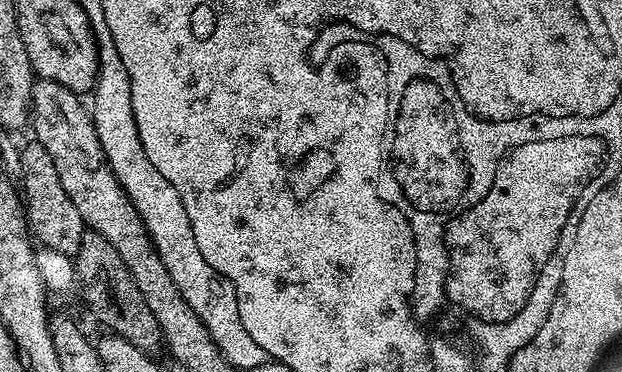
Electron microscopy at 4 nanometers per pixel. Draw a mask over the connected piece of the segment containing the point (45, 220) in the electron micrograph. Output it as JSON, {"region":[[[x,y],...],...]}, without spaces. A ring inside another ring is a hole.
{"region":[[[37,141],[28,142],[27,147],[23,146],[20,149],[21,176],[19,178],[21,190],[22,186],[24,190],[22,193],[25,195],[27,225],[39,229],[40,242],[38,243],[42,247],[73,256],[79,251],[81,236],[85,229],[81,212],[77,212],[73,200],[69,200],[69,192],[65,192],[65,187],[61,185],[61,176],[57,176],[57,168],[53,164],[53,159],[49,157],[49,152],[45,152],[45,148]]]}

